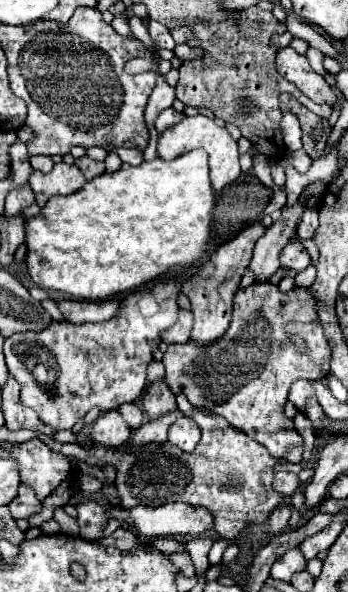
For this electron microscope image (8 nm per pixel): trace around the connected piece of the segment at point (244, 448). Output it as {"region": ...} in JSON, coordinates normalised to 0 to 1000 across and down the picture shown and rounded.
{"region":[[[555,696],[552,708],[575,720],[578,743],[557,764],[523,764],[517,757],[500,757],[489,747],[431,757],[397,757],[397,764],[362,764],[362,753],[345,760],[322,757],[236,757],[221,748],[172,748],[126,733],[115,733],[115,743],[144,753],[155,762],[195,770],[218,770],[230,777],[247,777],[253,784],[328,784],[333,787],[333,828],[351,858],[379,858],[385,851],[471,851],[471,848],[529,848],[546,855],[586,855],[615,872],[615,889],[632,909],[672,912],[713,885],[759,885],[776,872],[776,865],[816,851],[816,838],[782,824],[787,807],[787,787],[799,774],[782,774],[770,760],[730,747],[718,736],[707,736],[695,726],[655,716],[638,703],[598,706],[575,696]]]}

